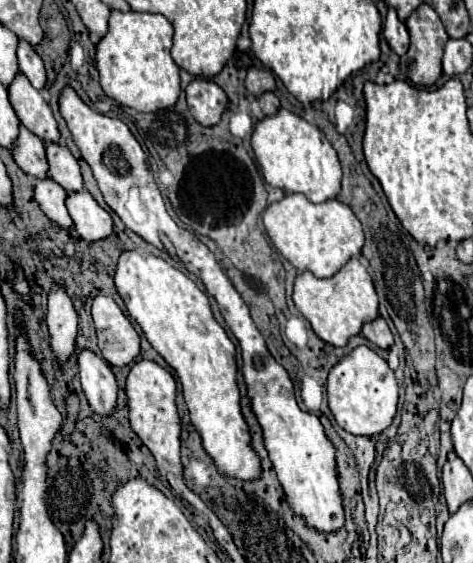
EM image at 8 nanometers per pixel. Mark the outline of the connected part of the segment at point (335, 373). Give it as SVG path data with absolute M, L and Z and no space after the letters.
M357 346L347 358L331 368L327 378L329 408L341 428L359 436L381 434L397 414L397 380L389 364L367 346Z

